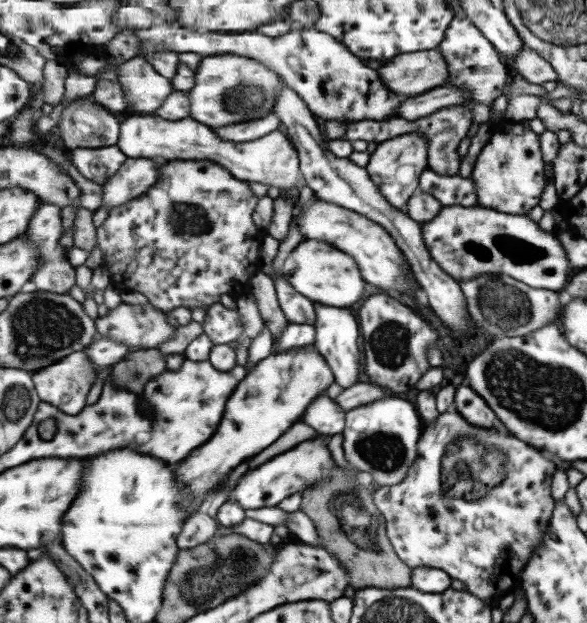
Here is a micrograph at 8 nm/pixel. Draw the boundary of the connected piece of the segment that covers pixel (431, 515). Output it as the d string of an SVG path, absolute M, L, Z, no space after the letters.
M454 408L448 411L449 413L438 414L438 416L436 416L436 419L434 419L434 422L430 422L430 424L428 424L428 426L423 429L423 432L421 433L421 439L417 443L417 458L414 459L413 466L406 473L406 478L402 479L402 482L396 485L380 486L373 492L372 501L376 508L380 511L380 514L386 520L388 537L390 538L391 544L393 545L394 553L396 554L396 556L398 556L398 558L400 558L400 561L404 562L404 564L406 564L409 568L430 567L434 569L441 569L442 571L444 571L444 573L448 574L451 579L458 579L458 581L462 581L462 583L464 584L464 589L466 589L466 591L474 594L476 597L478 597L478 599L481 599L482 603L485 603L486 606L491 607L489 603L492 603L492 601L495 600L498 601L506 594L512 593L512 589L514 590L516 587L518 588L520 586L520 571L522 571L522 565L524 565L524 563L528 561L528 557L530 557L530 555L534 553L534 547L538 547L538 541L542 539L542 531L546 531L548 519L550 519L550 516L552 515L552 510L554 509L554 500L552 499L552 496L550 496L550 489L551 478L553 472L555 471L555 466L553 465L551 459L540 454L537 448L534 449L533 446L522 443L522 441L516 439L516 437L512 437L512 435L498 435L498 431L496 431L496 429L494 429L494 427L492 426L486 429L485 427L476 427L476 425L470 425L466 423L466 420L464 420L464 418L460 417L460 414L458 414Z

